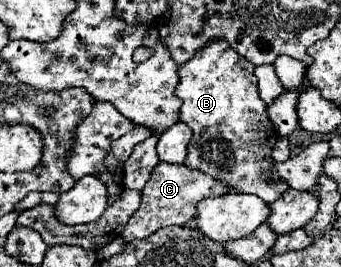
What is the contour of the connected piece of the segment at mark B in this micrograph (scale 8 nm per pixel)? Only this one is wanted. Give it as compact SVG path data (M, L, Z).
M213 41L193 59L179 65L175 95L183 101L179 119L193 131L185 165L211 175L237 193L255 193L271 205L289 191L289 185L273 175L275 161L271 153L279 135L267 119L253 69L255 65L235 53L229 43Z

